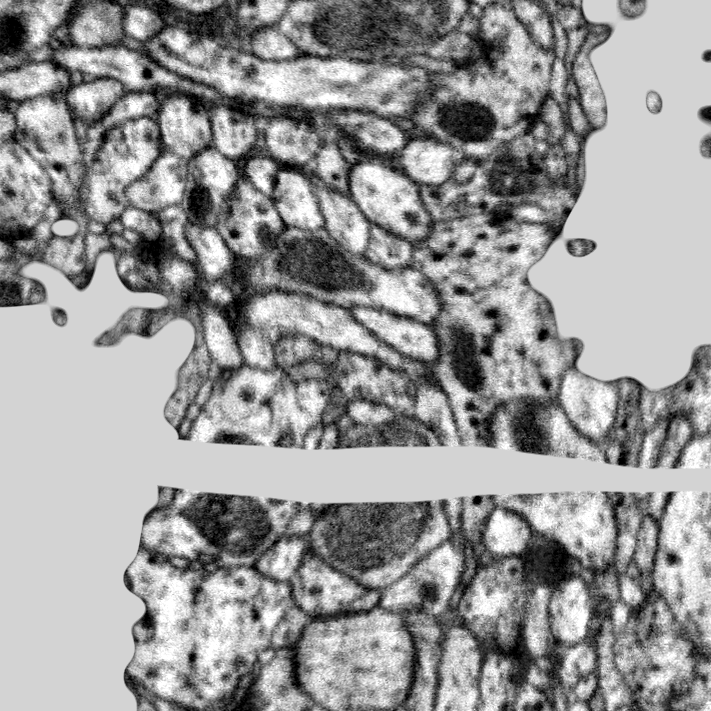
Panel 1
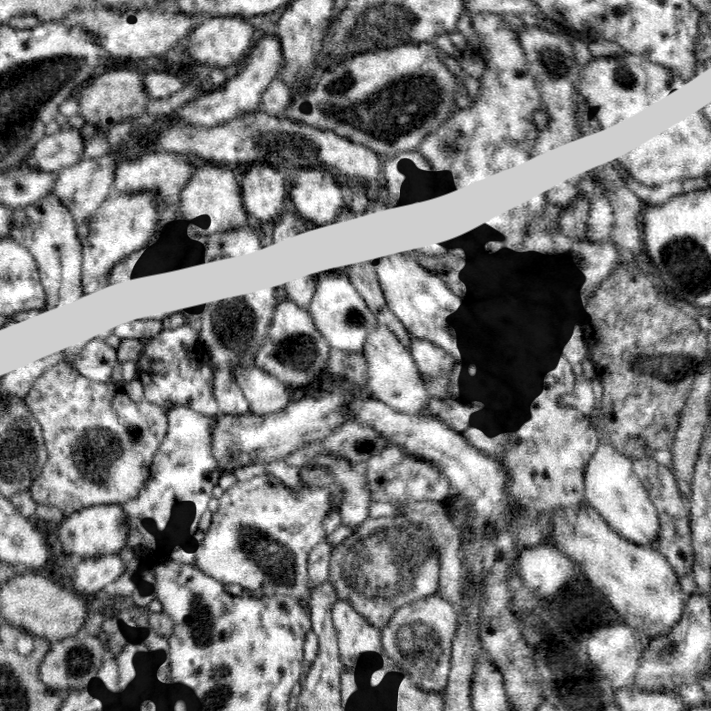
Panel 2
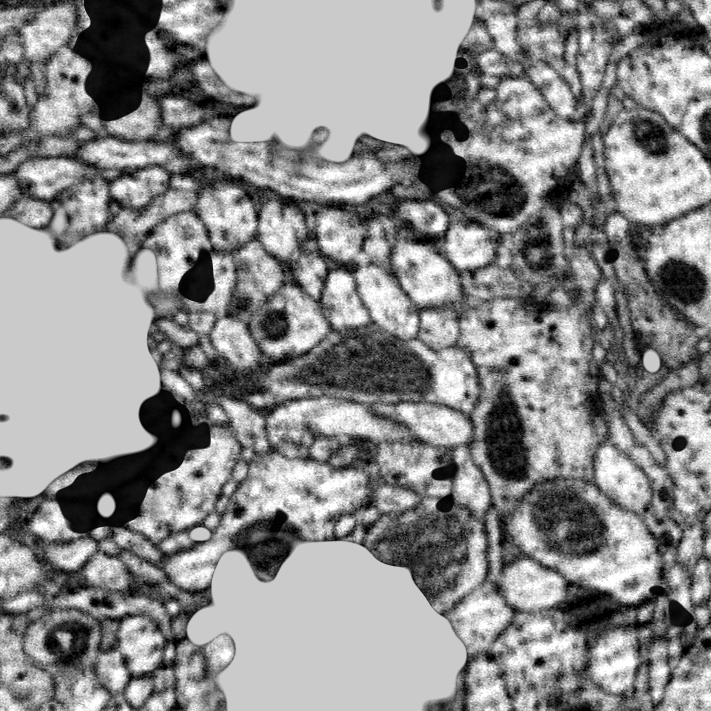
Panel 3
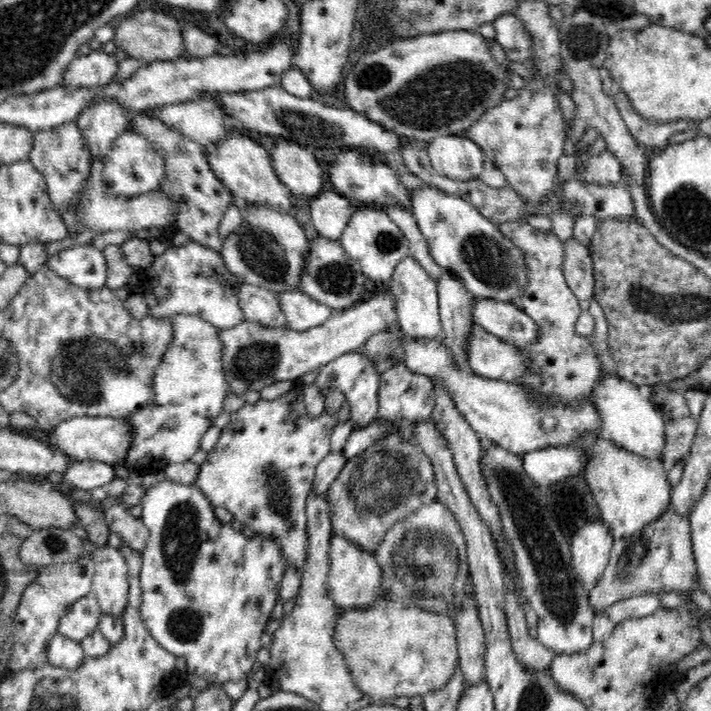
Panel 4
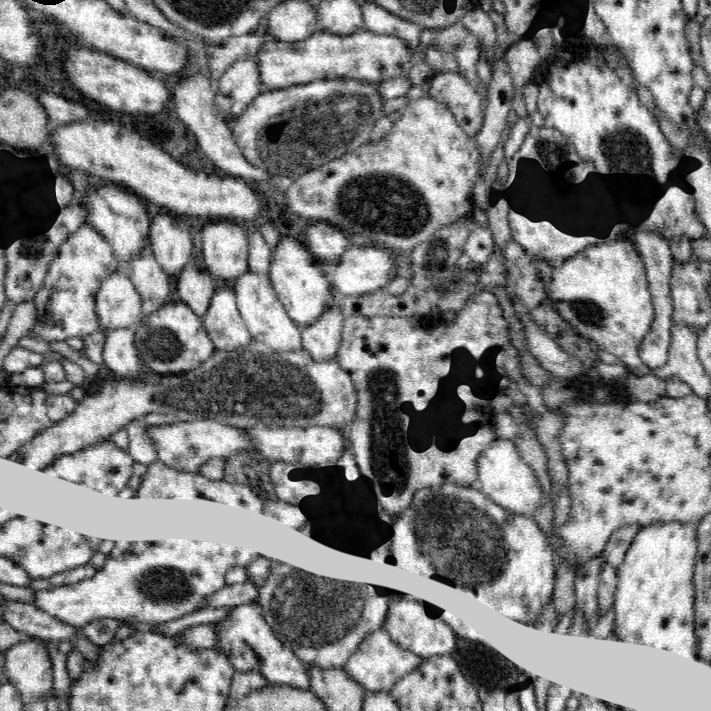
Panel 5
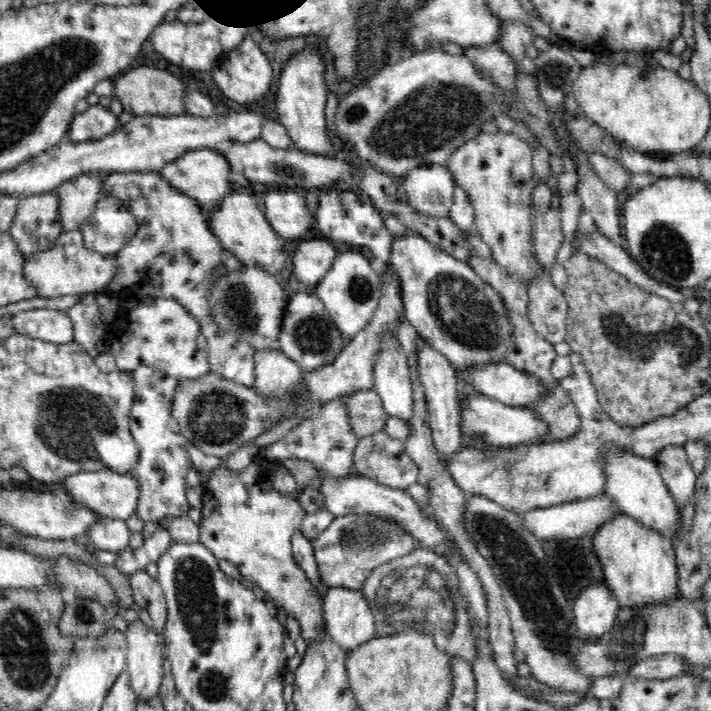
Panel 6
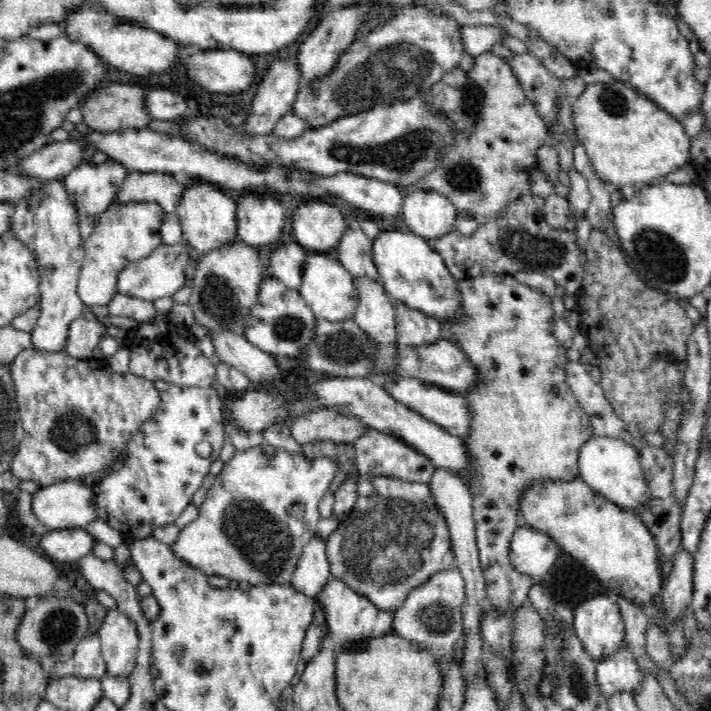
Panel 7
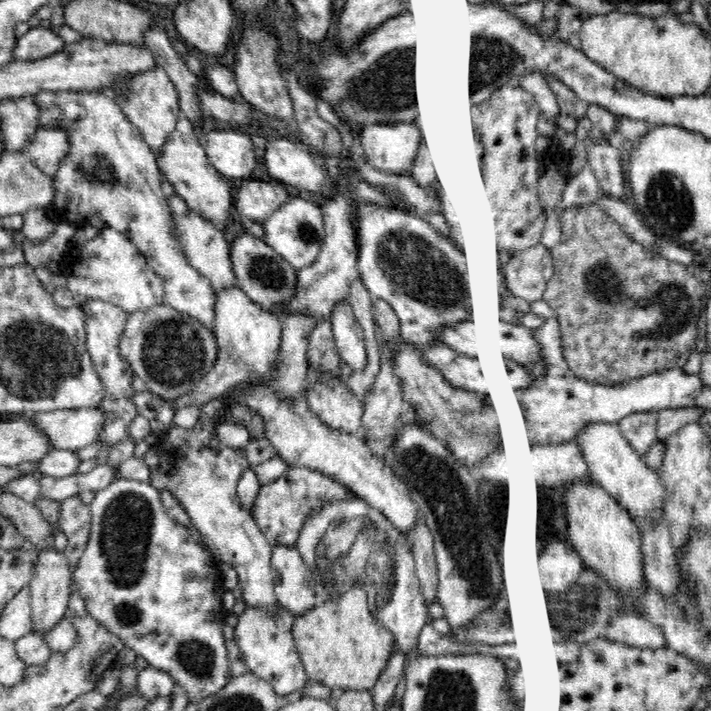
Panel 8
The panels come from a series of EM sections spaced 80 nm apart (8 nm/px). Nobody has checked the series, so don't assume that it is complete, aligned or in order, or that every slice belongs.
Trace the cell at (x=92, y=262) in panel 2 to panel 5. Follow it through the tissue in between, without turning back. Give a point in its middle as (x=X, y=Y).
(x=67, y=305)

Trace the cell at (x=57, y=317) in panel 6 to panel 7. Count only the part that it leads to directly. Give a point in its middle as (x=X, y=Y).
(x=84, y=335)

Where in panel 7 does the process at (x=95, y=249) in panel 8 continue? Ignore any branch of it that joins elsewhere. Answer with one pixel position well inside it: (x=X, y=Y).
(x=158, y=352)

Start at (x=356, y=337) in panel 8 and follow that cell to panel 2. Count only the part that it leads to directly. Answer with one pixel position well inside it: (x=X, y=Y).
(x=397, y=382)

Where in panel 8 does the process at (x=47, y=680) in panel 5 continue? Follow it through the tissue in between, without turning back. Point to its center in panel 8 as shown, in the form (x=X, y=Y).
(x=51, y=583)

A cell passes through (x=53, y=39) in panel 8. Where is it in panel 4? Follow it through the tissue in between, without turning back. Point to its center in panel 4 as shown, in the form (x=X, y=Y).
(x=98, y=69)

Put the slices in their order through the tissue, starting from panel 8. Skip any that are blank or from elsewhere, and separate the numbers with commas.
8, 6, 4, 2, 7, 1, 3, 5

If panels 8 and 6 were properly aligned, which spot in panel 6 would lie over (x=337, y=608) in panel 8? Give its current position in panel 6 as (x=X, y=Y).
(x=397, y=642)

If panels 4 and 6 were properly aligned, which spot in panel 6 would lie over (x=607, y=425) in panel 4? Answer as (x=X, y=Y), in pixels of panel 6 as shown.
(x=602, y=485)

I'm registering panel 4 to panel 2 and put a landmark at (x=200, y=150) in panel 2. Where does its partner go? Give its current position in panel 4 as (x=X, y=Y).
(x=223, y=114)

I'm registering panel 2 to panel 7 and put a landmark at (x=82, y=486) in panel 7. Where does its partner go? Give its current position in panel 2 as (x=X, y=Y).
(x=104, y=514)

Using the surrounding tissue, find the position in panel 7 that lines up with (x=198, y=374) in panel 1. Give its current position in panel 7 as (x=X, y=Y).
(x=210, y=451)

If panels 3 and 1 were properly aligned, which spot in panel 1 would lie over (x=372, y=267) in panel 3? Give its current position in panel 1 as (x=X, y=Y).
(x=320, y=174)

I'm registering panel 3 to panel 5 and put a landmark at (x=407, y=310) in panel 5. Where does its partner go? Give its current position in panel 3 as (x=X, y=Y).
(x=518, y=295)

